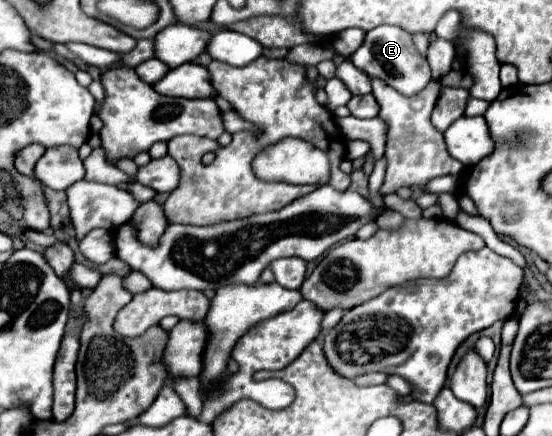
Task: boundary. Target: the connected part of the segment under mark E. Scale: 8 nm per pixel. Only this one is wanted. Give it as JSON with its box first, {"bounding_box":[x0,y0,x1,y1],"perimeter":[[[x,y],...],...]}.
{"bounding_box":[353,26,431,96],"perimeter":[[[377,26],[369,30],[365,42],[353,54],[353,64],[371,78],[391,84],[403,96],[413,96],[431,82],[431,68],[427,60],[415,50],[411,34],[399,26]]]}

